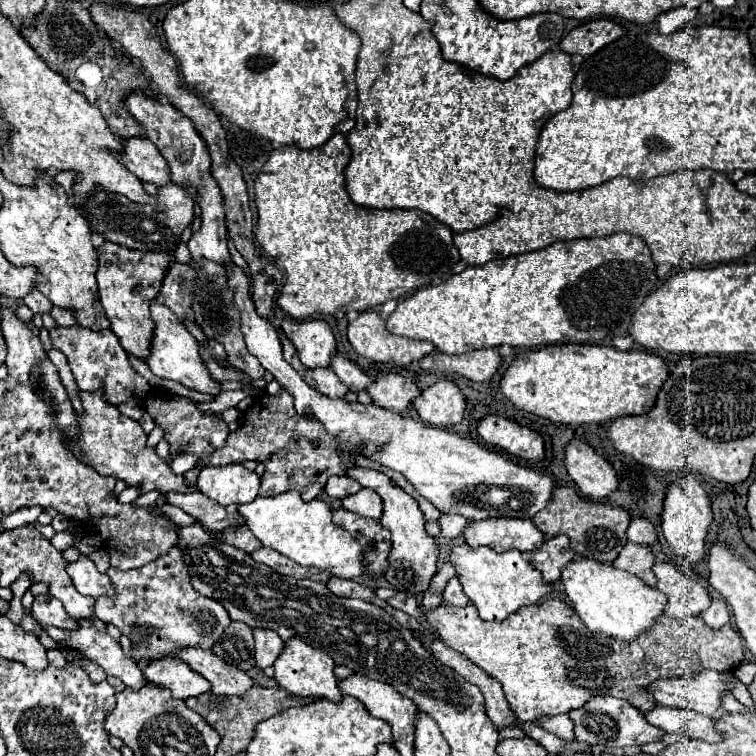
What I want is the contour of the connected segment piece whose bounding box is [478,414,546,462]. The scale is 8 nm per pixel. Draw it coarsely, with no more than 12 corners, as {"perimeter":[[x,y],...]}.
{"perimeter":[[490,414],[478,434],[524,460],[546,456],[544,438],[528,426]]}

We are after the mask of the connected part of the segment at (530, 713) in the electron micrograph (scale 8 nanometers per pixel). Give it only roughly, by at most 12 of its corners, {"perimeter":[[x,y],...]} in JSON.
{"perimeter":[[558,598],[484,622],[418,608],[502,684],[524,722],[598,694],[744,660],[730,624],[662,616],[640,640],[588,632]]}

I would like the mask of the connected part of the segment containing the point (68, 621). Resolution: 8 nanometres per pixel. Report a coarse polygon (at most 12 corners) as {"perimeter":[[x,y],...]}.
{"perimeter":[[36,596],[30,614],[36,622],[74,630],[78,622],[52,596]]}

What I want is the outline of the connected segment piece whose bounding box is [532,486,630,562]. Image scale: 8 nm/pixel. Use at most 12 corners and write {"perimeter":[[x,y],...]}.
{"perimeter":[[558,486],[532,518],[572,550],[614,562],[626,544],[624,508]]}

